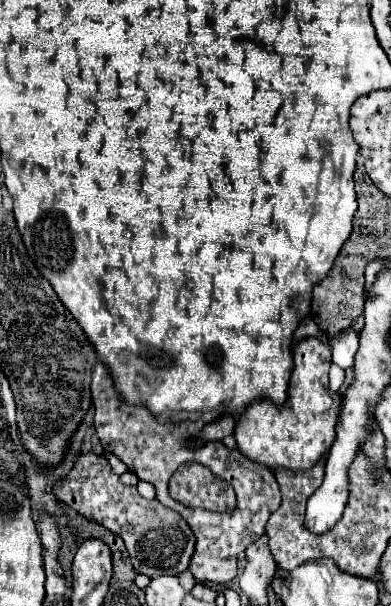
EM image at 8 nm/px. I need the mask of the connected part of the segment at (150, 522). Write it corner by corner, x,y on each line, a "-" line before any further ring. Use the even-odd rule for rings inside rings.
79,453
73,469
65,477
55,479
53,493
83,517
97,521
119,535
125,541
137,573
145,573
153,579
159,575
179,575
189,567
195,553
195,535
191,527
177,511
161,505
161,501
145,499
135,487
123,485
103,455
-
149,531
153,531
153,535
147,535

